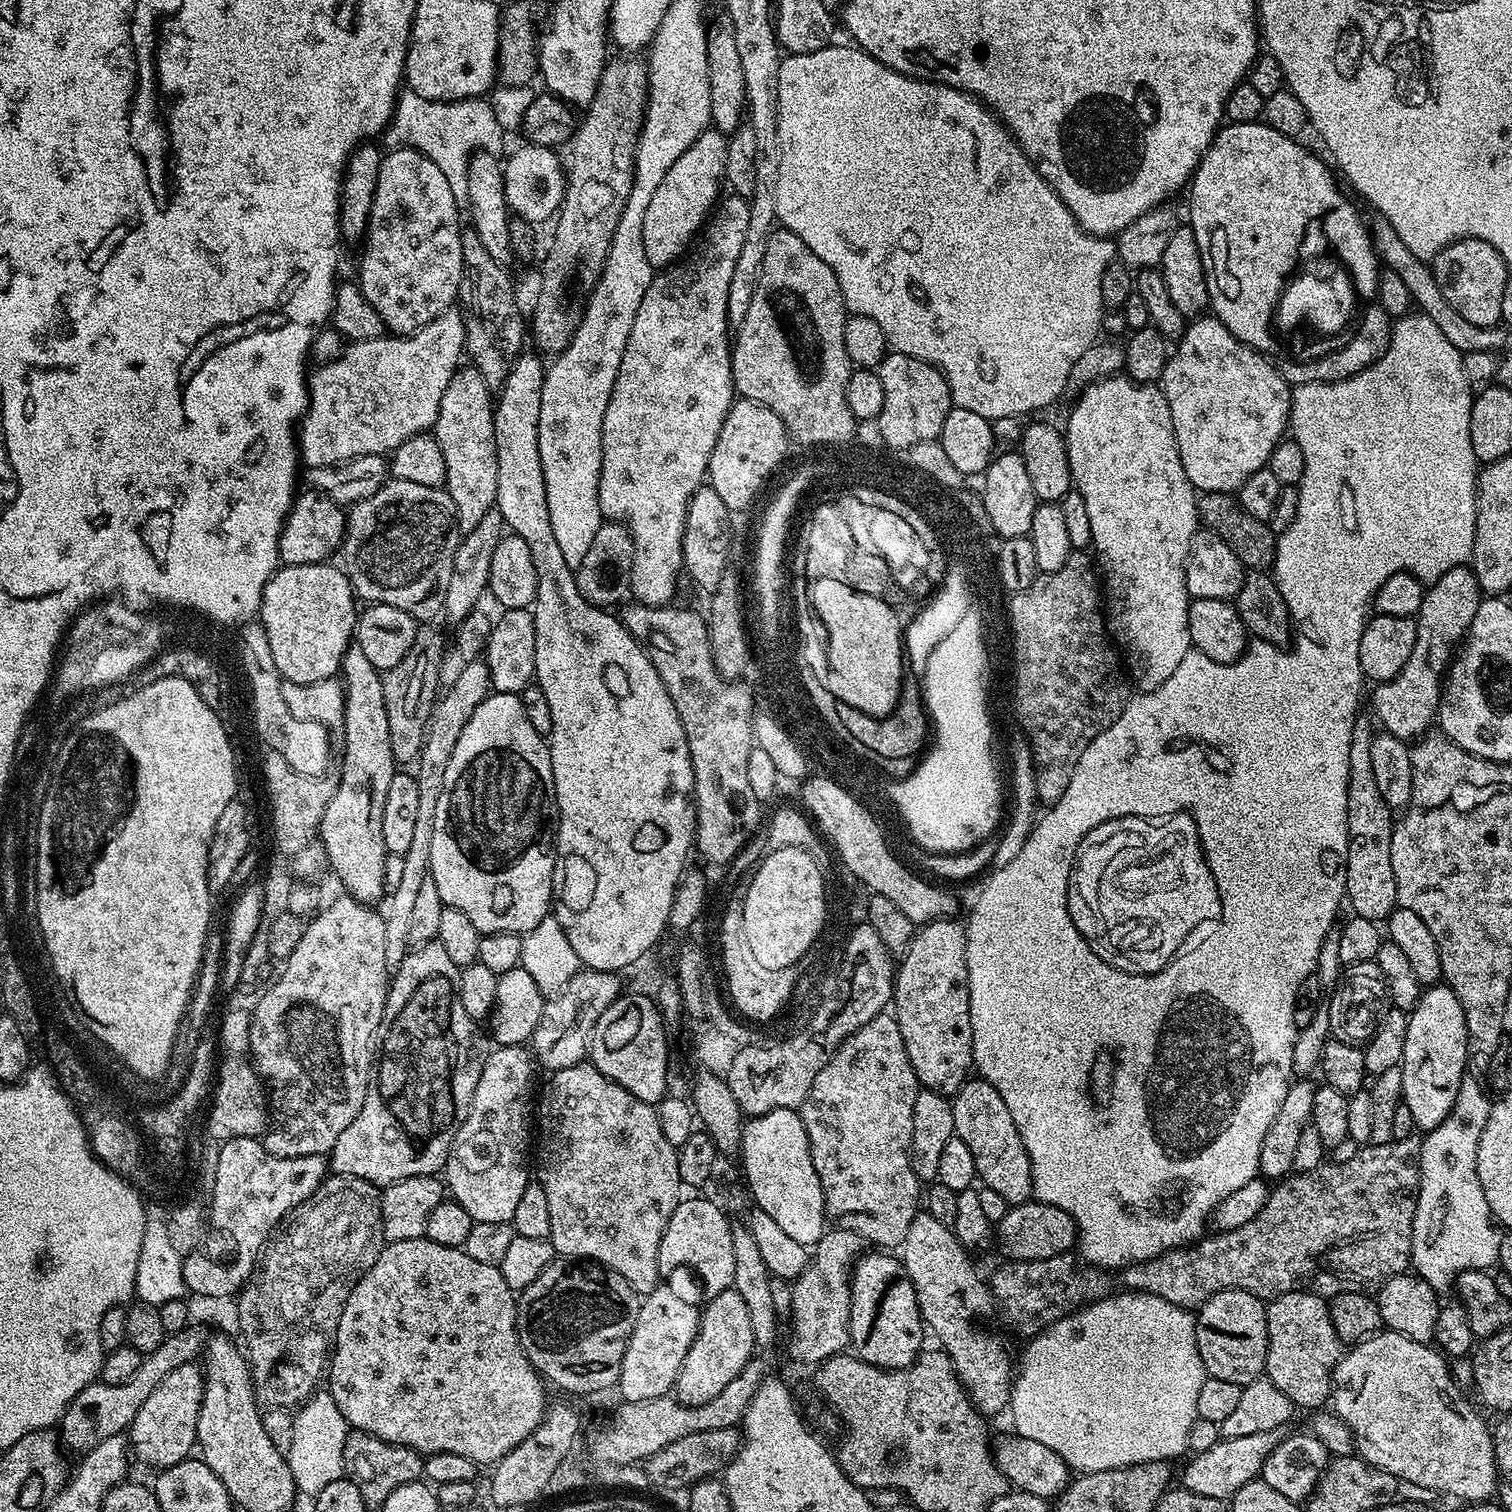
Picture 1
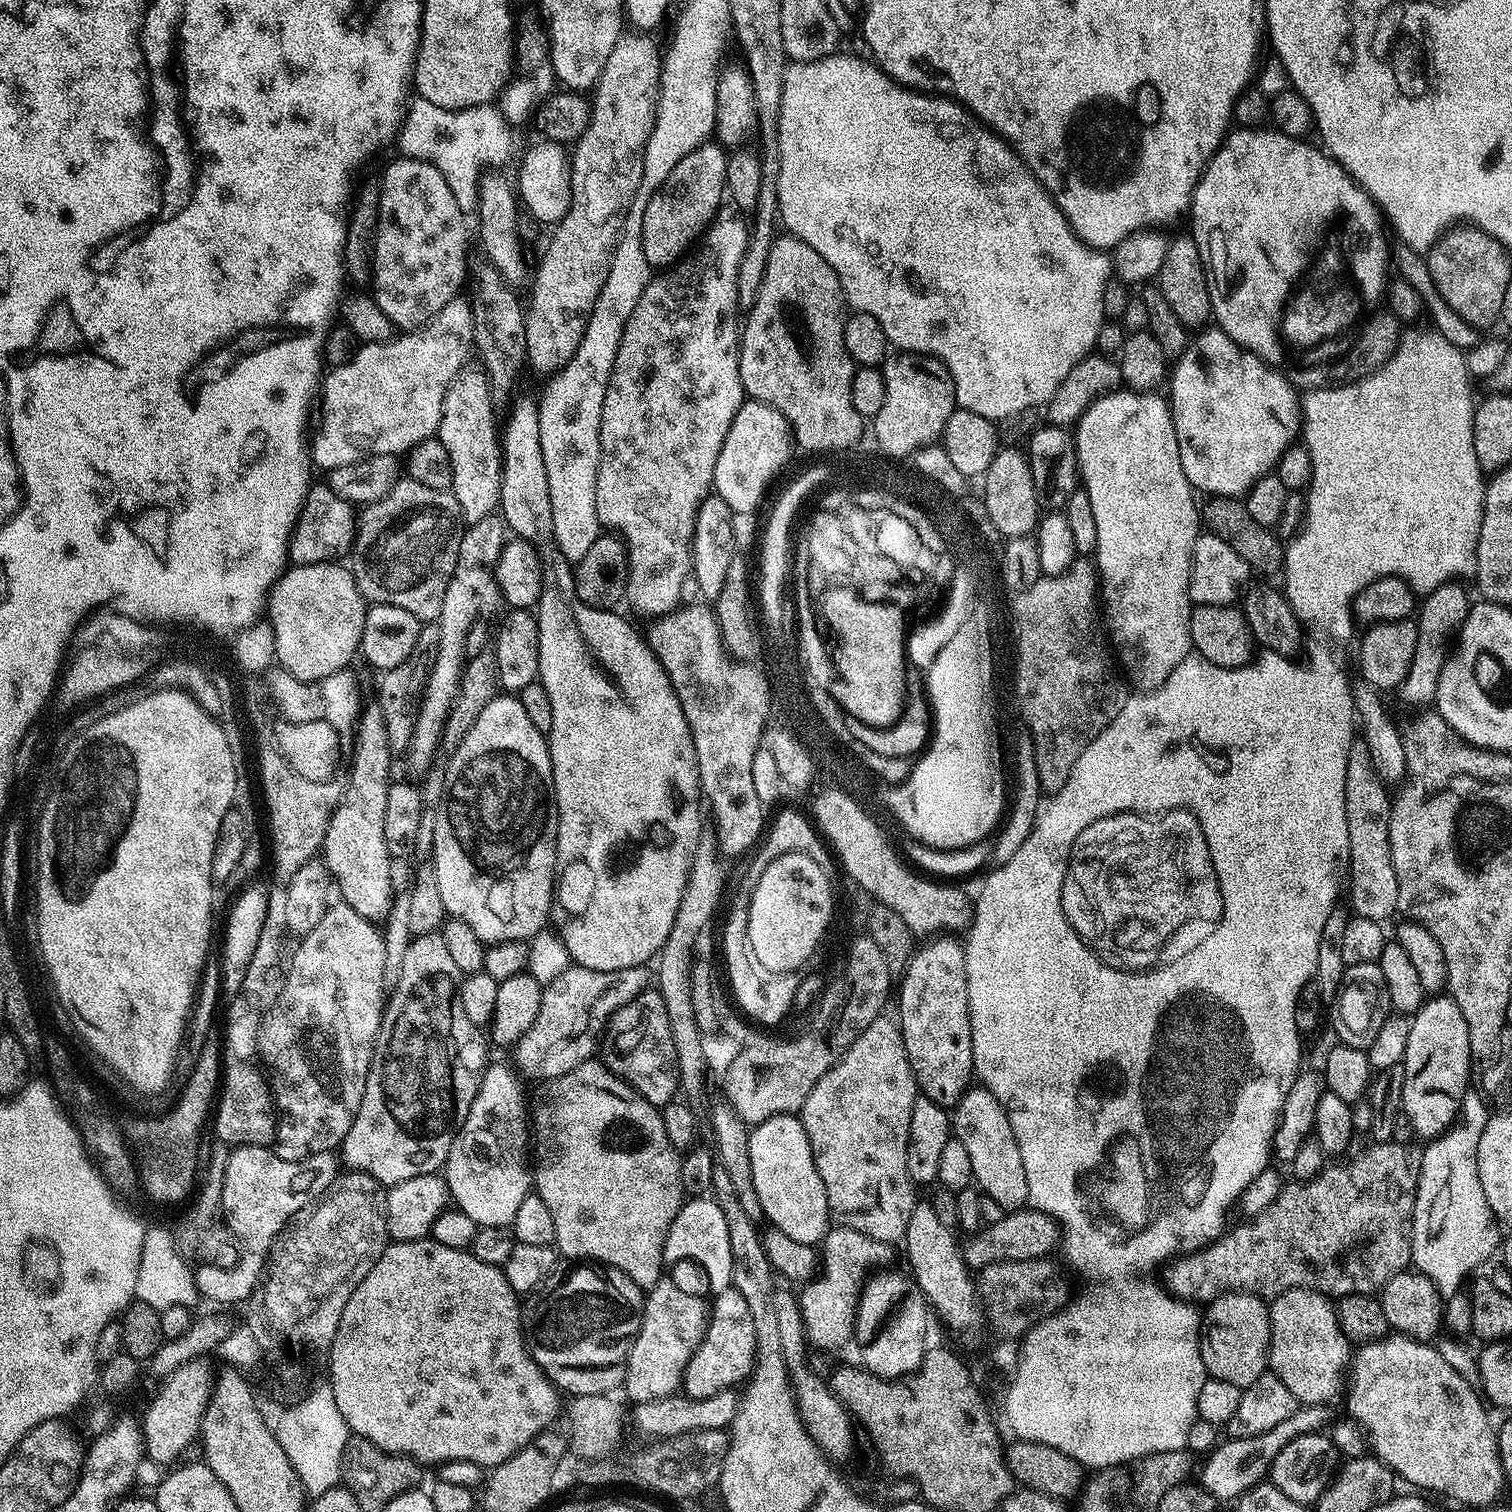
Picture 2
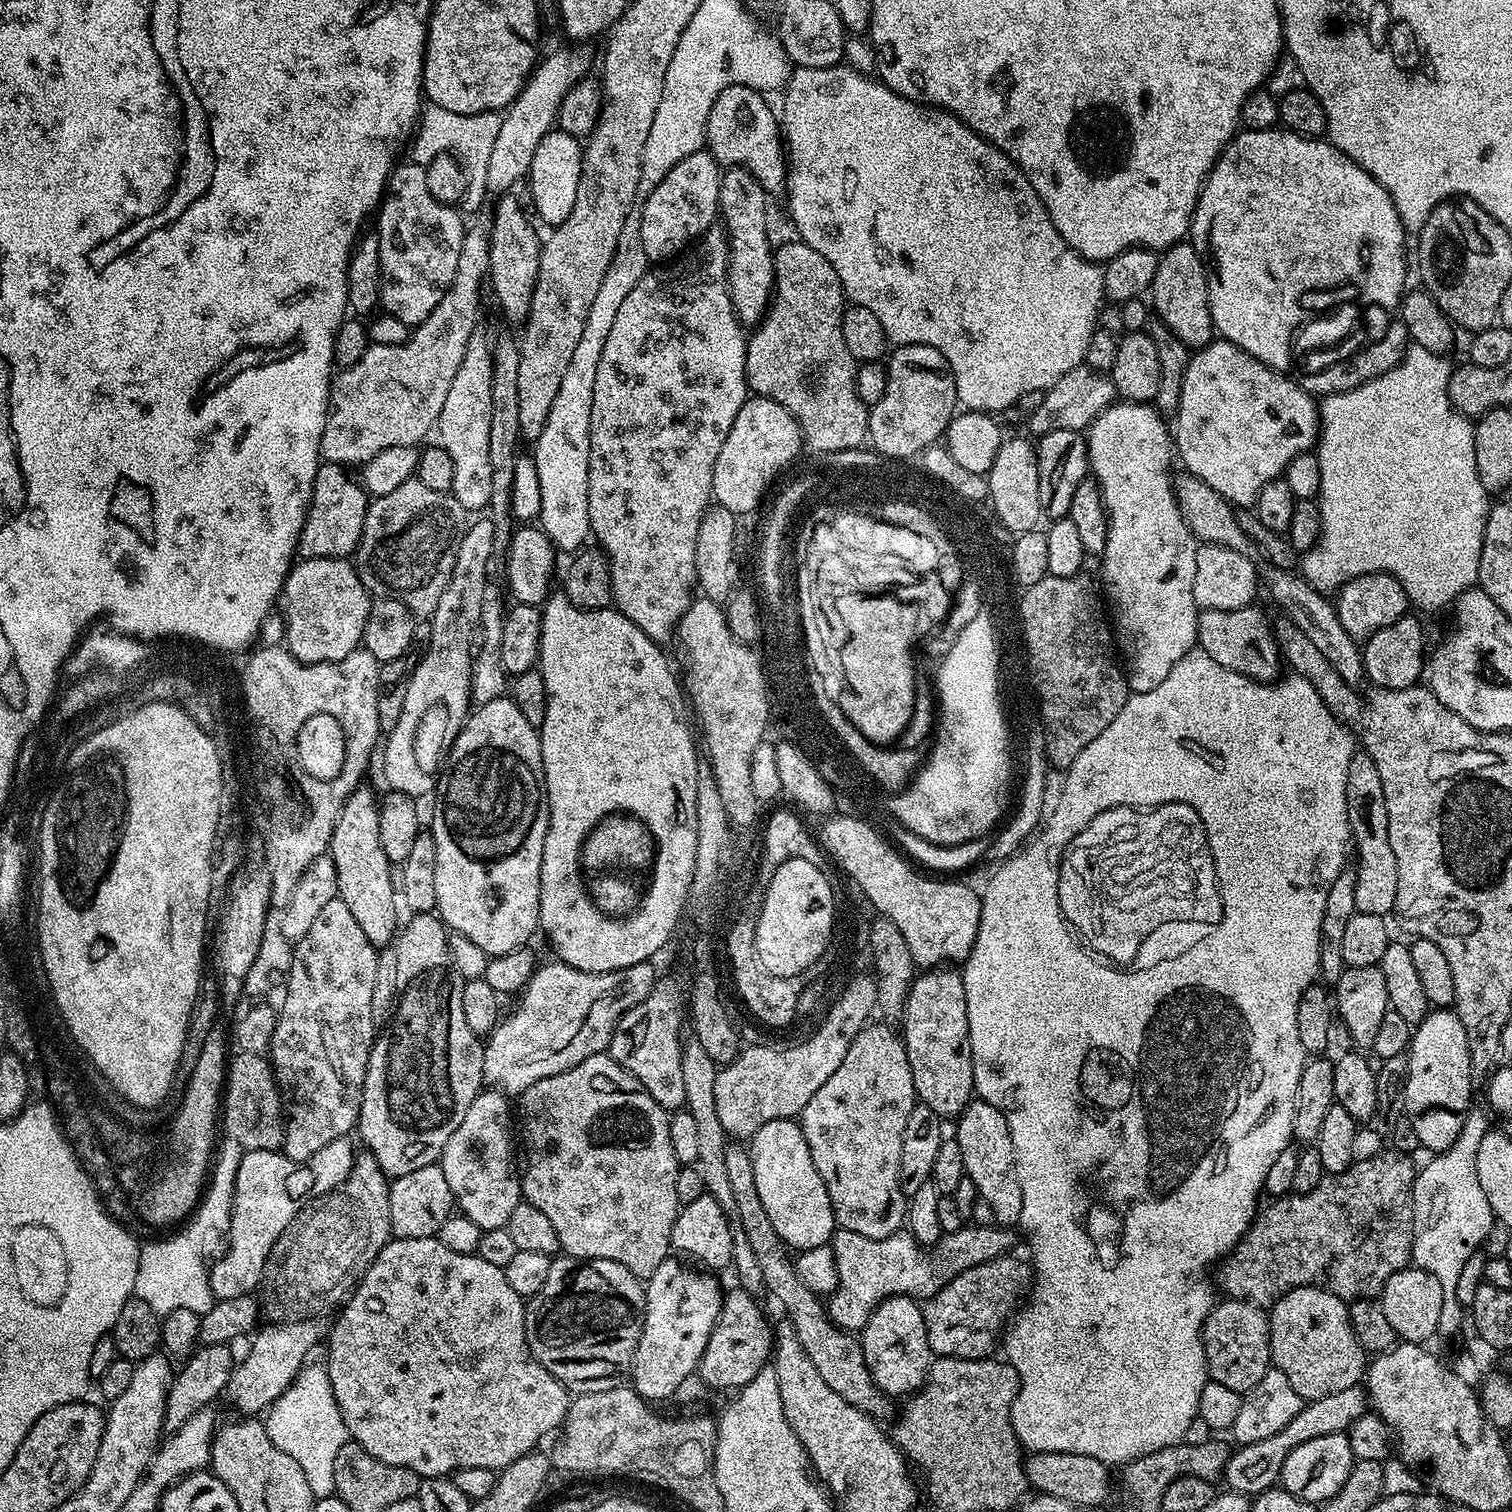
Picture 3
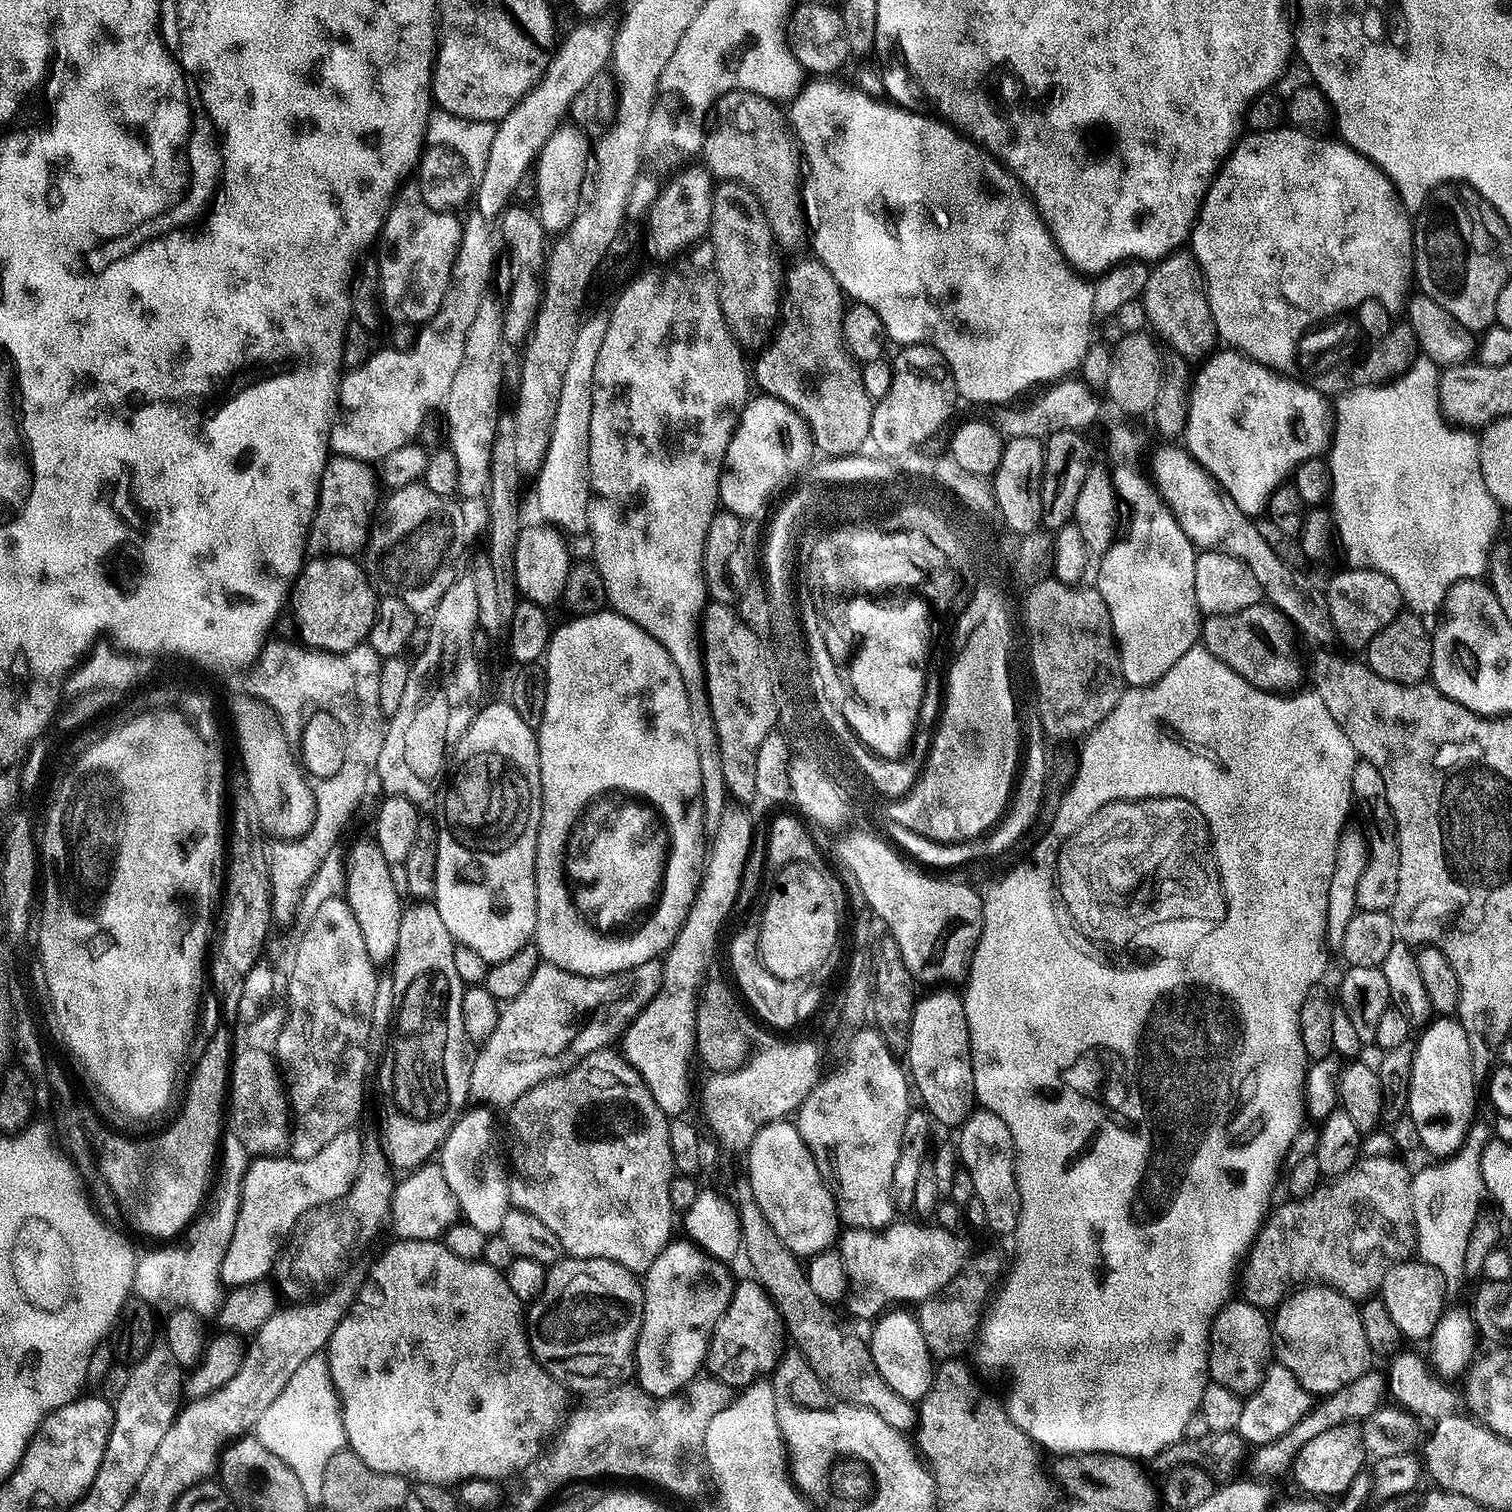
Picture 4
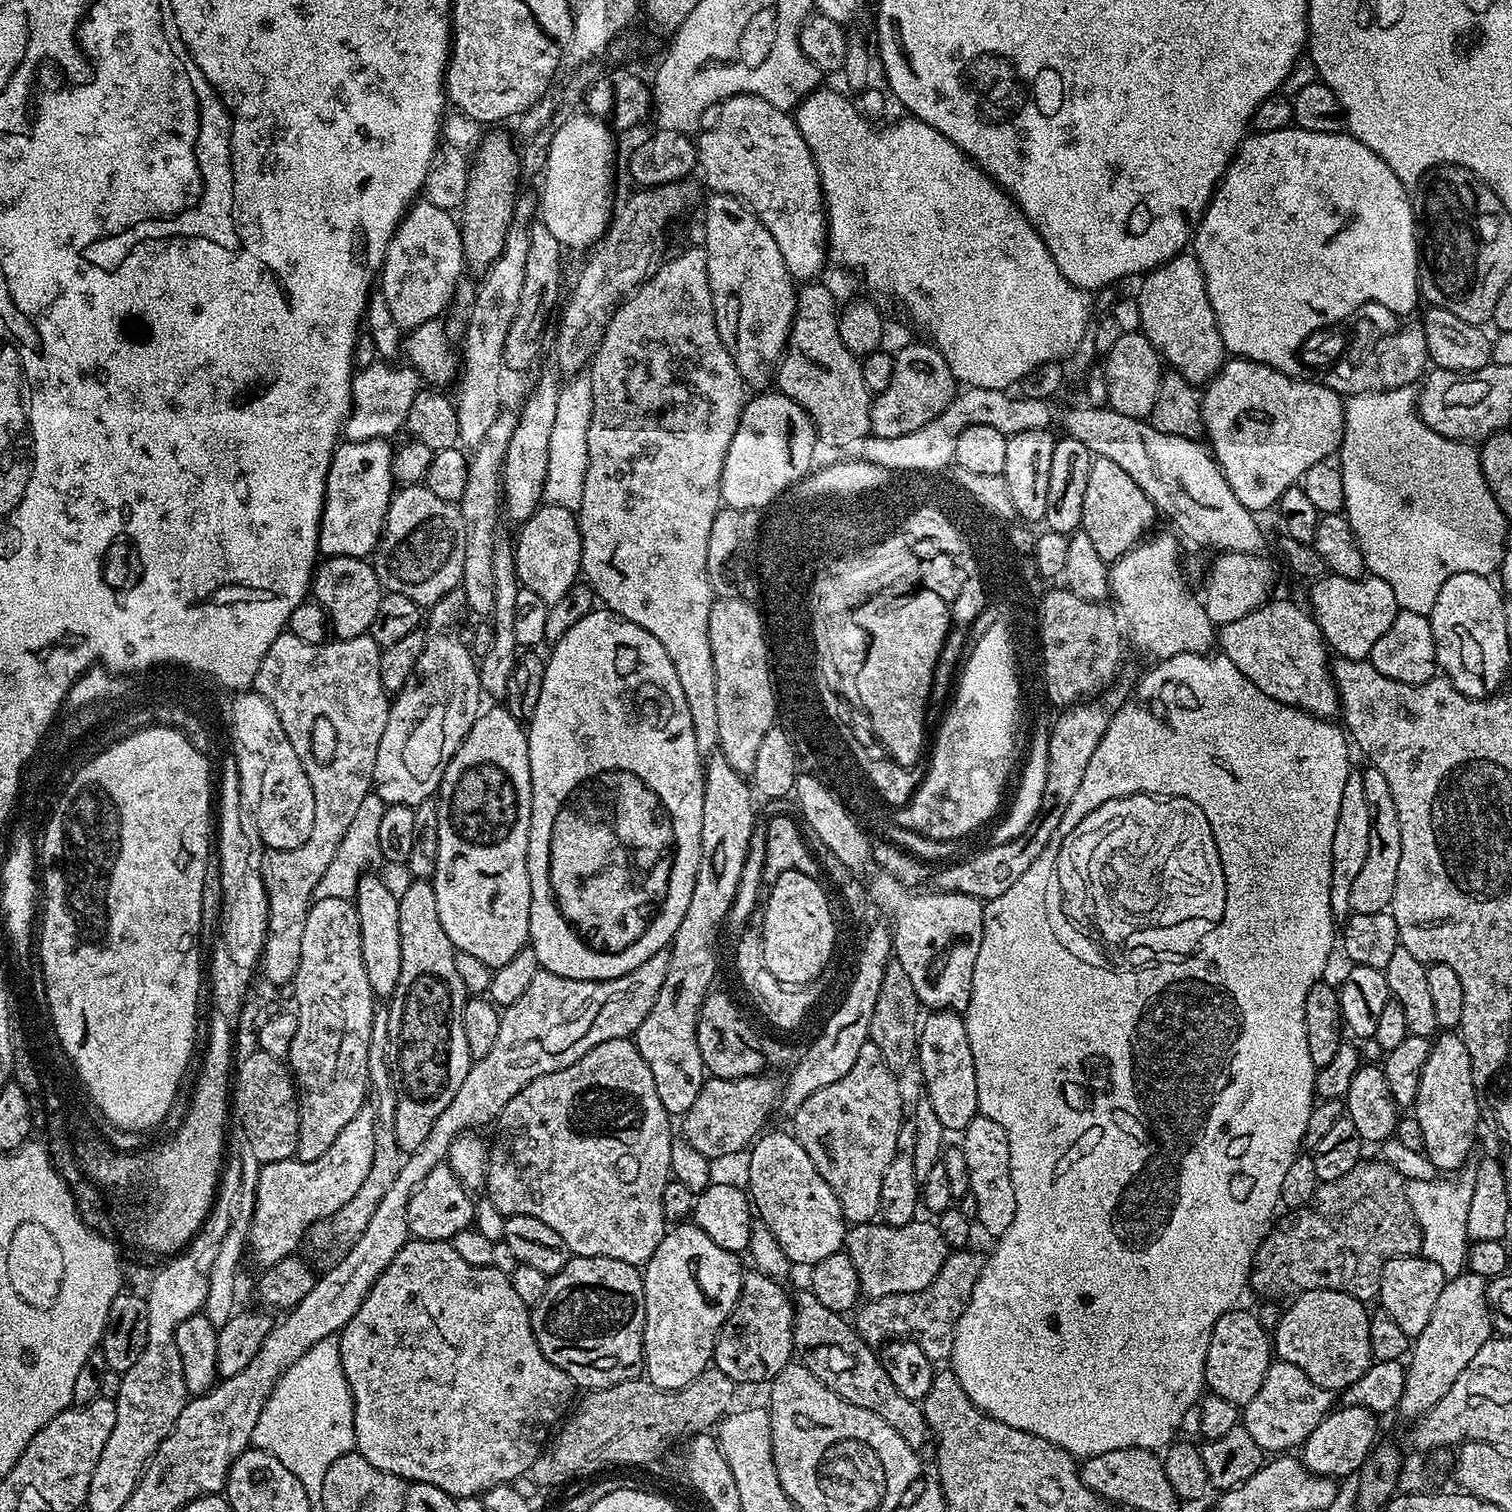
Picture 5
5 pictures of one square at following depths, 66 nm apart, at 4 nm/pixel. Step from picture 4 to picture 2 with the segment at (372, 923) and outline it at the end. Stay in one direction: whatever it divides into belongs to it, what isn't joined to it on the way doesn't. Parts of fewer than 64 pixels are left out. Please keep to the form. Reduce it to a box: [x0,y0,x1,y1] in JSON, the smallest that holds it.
[322,707,394,922]

